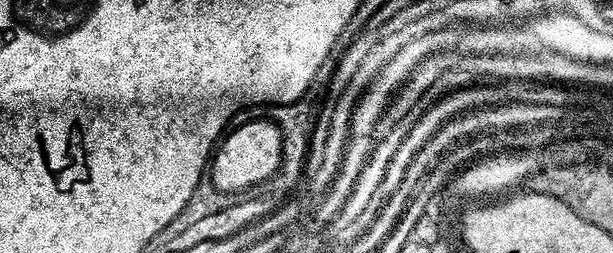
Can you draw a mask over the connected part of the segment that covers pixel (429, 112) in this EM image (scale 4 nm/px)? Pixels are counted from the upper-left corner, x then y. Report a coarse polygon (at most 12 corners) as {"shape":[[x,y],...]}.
{"shape":[[507,81],[464,87],[423,109],[378,185],[388,200],[410,160],[448,120],[485,105],[537,100],[560,103],[555,83]]}

